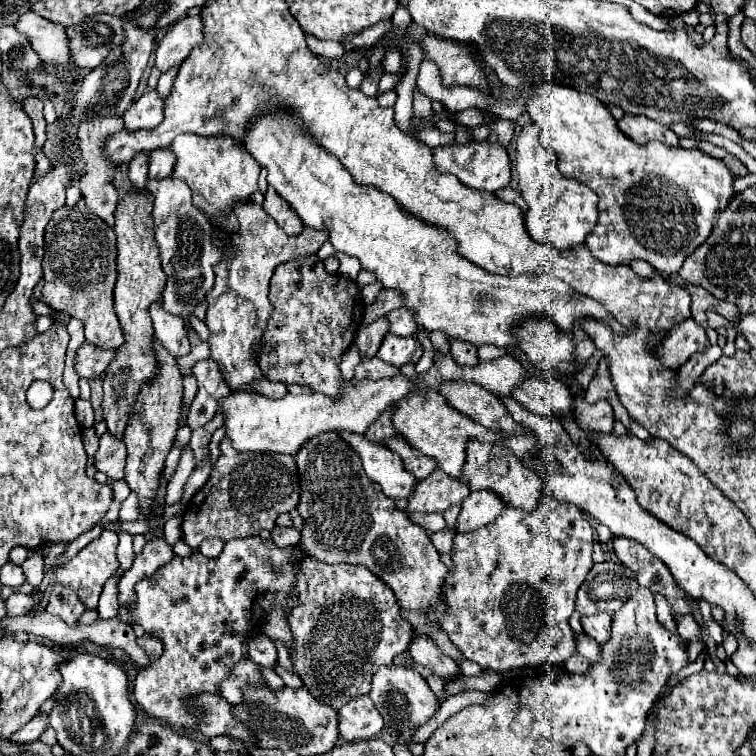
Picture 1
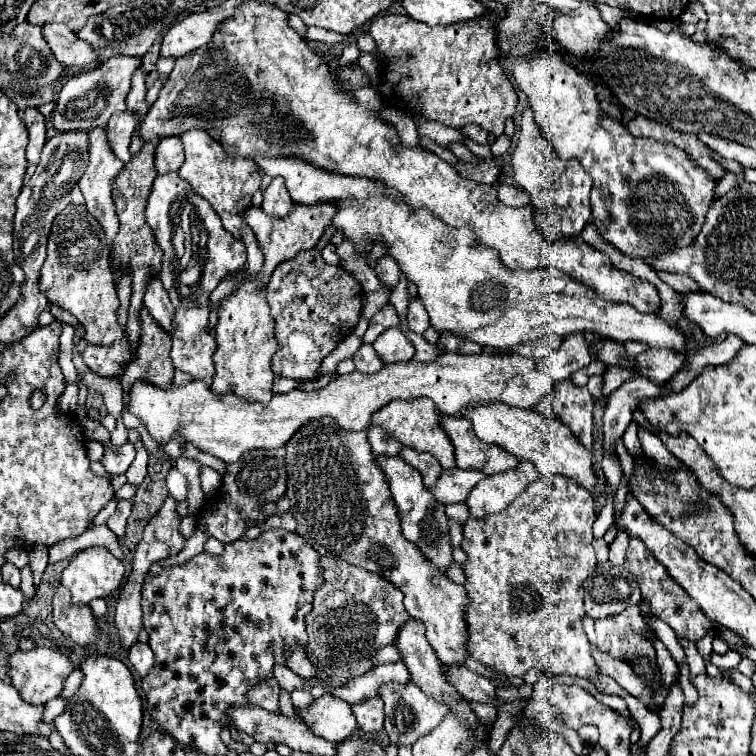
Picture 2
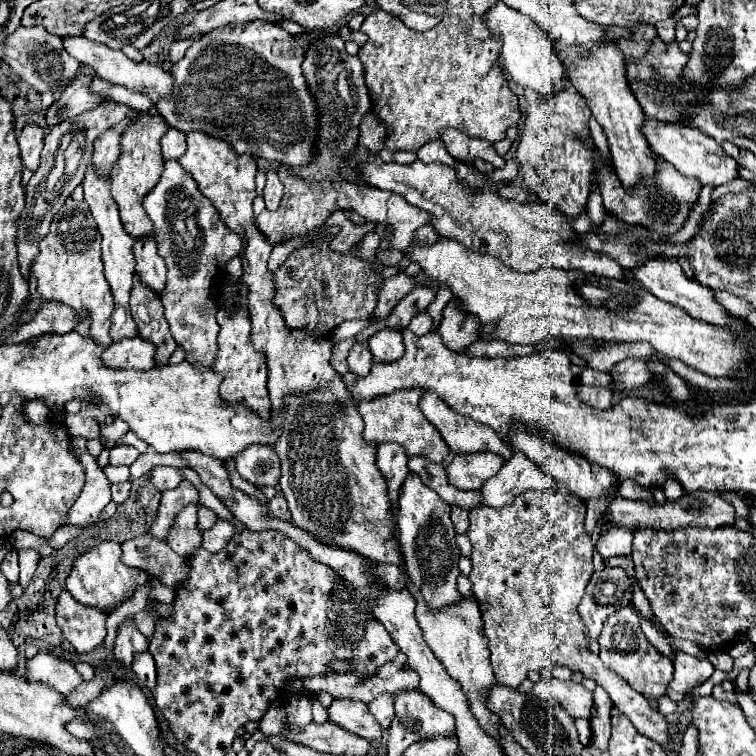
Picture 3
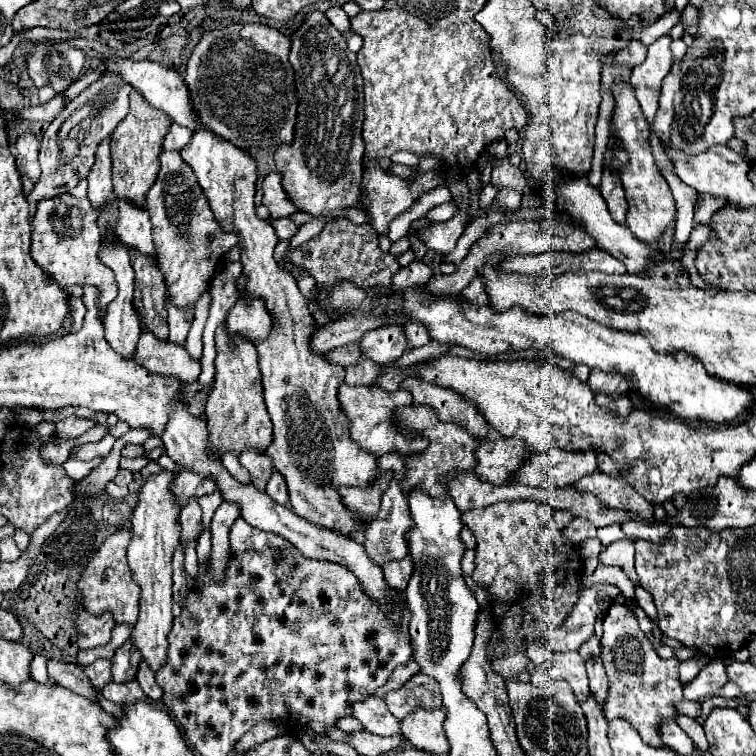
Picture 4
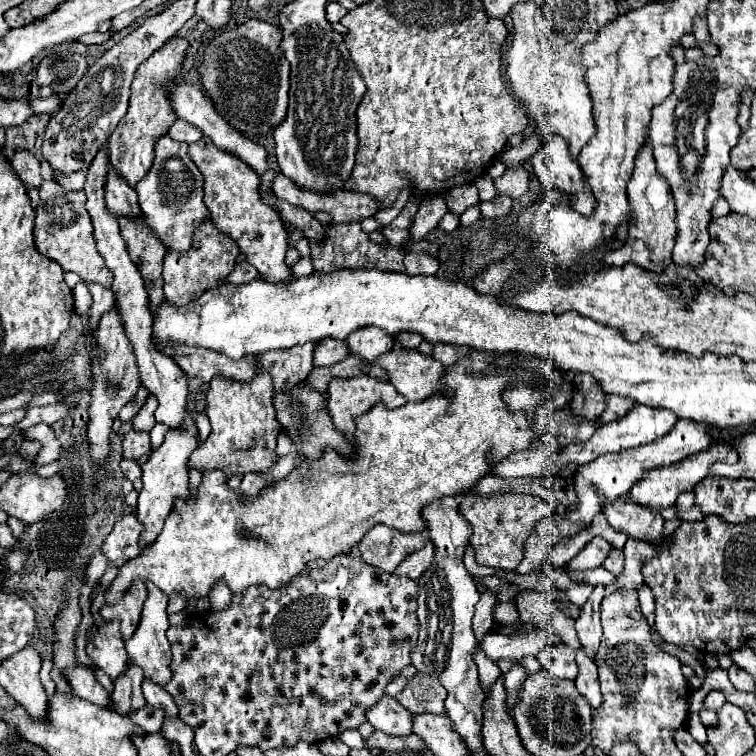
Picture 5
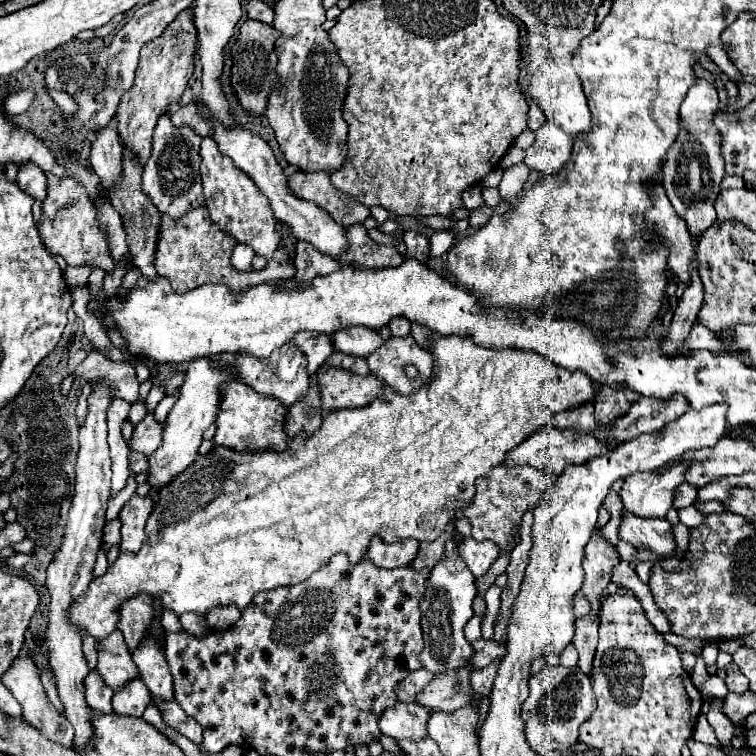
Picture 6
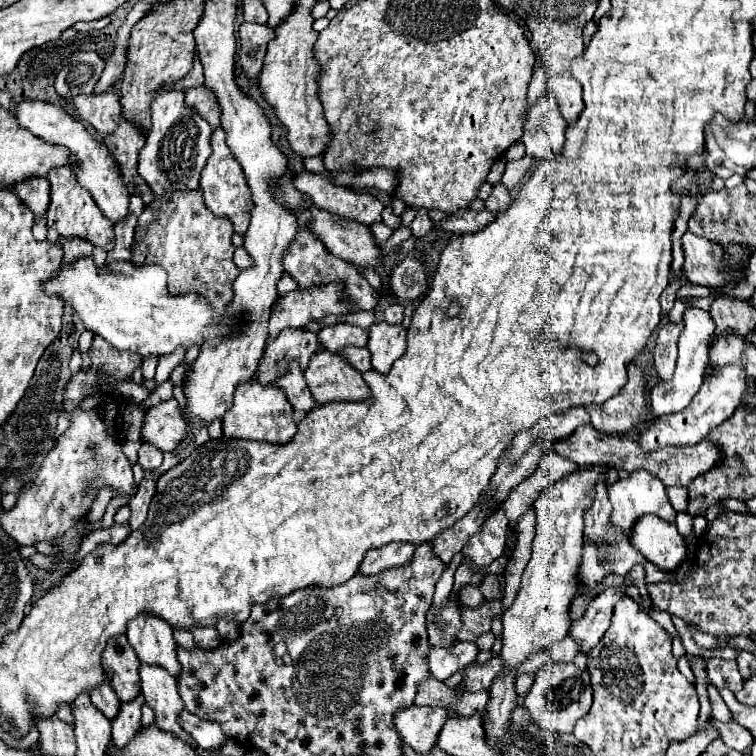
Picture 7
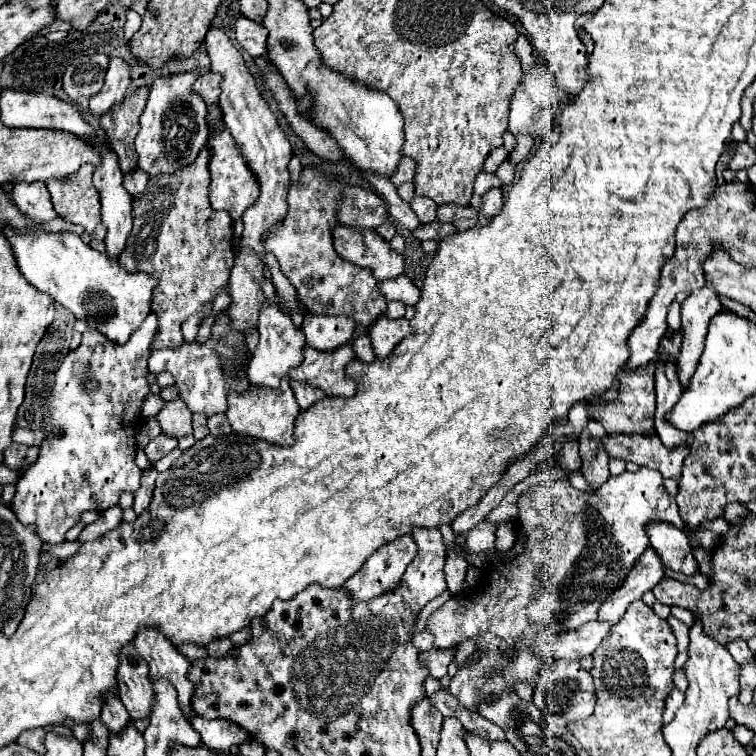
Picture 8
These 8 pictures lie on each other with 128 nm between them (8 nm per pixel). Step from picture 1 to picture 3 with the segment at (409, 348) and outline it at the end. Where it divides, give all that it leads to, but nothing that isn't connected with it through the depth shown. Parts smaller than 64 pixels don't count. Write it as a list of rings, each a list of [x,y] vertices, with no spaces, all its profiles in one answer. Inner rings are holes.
[[[384,328],[382,332],[376,332],[370,340],[368,340],[368,348],[374,356],[376,362],[394,362],[400,360],[404,356],[404,338],[402,332],[398,330],[390,330]]]

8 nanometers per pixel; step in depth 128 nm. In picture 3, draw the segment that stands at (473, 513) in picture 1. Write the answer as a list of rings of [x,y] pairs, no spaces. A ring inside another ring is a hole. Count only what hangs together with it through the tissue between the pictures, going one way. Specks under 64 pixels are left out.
[[[514,452],[514,456],[504,462],[504,468],[482,486],[482,502],[486,506],[502,508],[526,490],[546,490],[550,480],[552,478],[544,474],[544,470],[538,468],[538,464],[534,464],[526,454]]]

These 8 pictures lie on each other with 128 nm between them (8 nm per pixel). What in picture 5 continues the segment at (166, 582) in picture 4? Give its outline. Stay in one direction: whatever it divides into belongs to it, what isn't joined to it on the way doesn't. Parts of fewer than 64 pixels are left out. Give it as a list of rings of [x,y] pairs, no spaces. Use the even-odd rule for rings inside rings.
[[[190,378],[188,380],[188,402],[186,402],[186,416],[182,420],[180,426],[170,428],[162,446],[158,446],[150,458],[142,464],[142,490],[138,496],[138,520],[144,524],[144,532],[142,532],[142,548],[146,544],[150,544],[150,540],[154,540],[158,536],[158,532],[162,530],[162,524],[166,520],[166,516],[170,514],[170,508],[174,506],[174,498],[186,498],[188,492],[188,458],[190,454],[198,448],[198,428],[196,428],[196,420],[194,414],[196,412],[204,412],[206,410],[206,384],[198,378]],[[146,584],[148,586],[148,598],[144,602],[144,610],[142,610],[142,620],[136,628],[136,632],[132,634],[130,640],[126,640],[126,652],[130,656],[130,662],[140,666],[144,670],[144,676],[148,680],[152,680],[158,686],[166,686],[166,682],[170,682],[172,672],[170,672],[170,642],[166,640],[166,630],[168,630],[168,614],[166,614],[166,604],[168,604],[168,596],[158,590],[154,584]]]

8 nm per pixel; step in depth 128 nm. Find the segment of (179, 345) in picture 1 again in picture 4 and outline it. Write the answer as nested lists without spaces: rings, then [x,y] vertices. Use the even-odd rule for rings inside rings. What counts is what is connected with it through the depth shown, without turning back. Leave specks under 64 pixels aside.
[[[118,200],[118,222],[116,222],[116,232],[118,238],[130,246],[136,248],[142,254],[150,254],[154,256],[154,244],[152,244],[152,224],[150,224],[150,216],[142,206],[132,204],[130,200]]]

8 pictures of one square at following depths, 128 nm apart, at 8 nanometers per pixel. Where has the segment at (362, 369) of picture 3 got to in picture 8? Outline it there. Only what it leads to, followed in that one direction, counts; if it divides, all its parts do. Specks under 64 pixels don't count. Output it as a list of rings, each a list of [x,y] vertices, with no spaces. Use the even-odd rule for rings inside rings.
[[[278,304],[262,306],[260,318],[258,318],[258,330],[260,330],[260,342],[258,342],[256,352],[250,358],[246,376],[252,386],[278,388],[280,378],[284,378],[292,366],[298,366],[302,362],[302,348],[306,344],[306,338],[298,328],[294,328],[290,316],[280,312]]]

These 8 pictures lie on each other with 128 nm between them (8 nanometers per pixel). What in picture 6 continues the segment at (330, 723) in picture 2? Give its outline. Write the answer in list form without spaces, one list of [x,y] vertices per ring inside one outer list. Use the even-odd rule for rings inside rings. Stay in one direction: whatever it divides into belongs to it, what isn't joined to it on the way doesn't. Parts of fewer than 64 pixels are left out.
[[[400,702],[382,714],[378,724],[386,736],[392,736],[396,740],[424,740],[428,736],[428,718],[430,712],[424,706]]]

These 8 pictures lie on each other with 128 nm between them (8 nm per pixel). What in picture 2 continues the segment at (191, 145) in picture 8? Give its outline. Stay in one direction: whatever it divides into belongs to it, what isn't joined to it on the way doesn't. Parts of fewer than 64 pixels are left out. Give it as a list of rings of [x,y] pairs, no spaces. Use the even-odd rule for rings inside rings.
[[[178,172],[158,176],[146,202],[146,220],[156,234],[158,246],[164,250],[160,280],[170,292],[170,302],[174,306],[174,328],[172,328],[172,362],[176,368],[188,372],[196,380],[206,380],[212,384],[214,376],[214,352],[216,340],[208,328],[210,314],[210,294],[218,282],[242,270],[246,264],[246,248],[242,240],[236,240],[220,224],[216,212],[202,200]]]

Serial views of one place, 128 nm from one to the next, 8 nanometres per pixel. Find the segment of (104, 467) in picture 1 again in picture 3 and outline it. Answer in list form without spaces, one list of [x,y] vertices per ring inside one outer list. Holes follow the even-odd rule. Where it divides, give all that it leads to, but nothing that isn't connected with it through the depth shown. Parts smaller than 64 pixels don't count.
[[[116,444],[112,450],[110,450],[110,464],[112,466],[130,466],[136,458],[140,456],[140,452],[134,448],[134,446],[128,446],[128,444]]]

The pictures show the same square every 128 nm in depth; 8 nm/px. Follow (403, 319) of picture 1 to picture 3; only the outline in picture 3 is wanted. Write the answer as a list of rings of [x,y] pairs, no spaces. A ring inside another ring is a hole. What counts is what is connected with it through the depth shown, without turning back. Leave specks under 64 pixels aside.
[[[418,314],[414,316],[414,320],[410,322],[410,330],[416,334],[416,336],[426,336],[430,330],[432,330],[432,318],[430,314]],[[369,319],[342,322],[332,331],[333,343],[356,336],[356,334],[366,328],[369,323]]]

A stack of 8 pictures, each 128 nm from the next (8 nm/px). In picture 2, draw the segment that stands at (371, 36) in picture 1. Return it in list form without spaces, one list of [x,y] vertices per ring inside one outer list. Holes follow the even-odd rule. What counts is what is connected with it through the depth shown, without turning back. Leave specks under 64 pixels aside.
[[[315,26],[308,27],[306,37],[308,40],[315,40],[330,44],[336,44],[339,43],[340,40],[344,40],[344,36],[342,36],[342,34],[336,34],[336,32]]]

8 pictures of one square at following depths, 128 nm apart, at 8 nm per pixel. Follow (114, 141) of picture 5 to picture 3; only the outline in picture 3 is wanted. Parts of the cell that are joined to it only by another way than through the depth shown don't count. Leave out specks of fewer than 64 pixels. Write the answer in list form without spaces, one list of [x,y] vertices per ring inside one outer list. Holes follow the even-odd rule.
[[[154,110],[150,112],[138,112],[136,120],[126,126],[122,140],[120,140],[120,158],[114,164],[110,172],[110,182],[112,182],[112,198],[116,200],[120,208],[120,220],[124,228],[128,230],[130,236],[150,236],[154,234],[154,228],[150,224],[150,218],[142,206],[142,198],[158,184],[162,168],[164,168],[164,158],[160,152],[160,138],[168,132],[166,120]]]

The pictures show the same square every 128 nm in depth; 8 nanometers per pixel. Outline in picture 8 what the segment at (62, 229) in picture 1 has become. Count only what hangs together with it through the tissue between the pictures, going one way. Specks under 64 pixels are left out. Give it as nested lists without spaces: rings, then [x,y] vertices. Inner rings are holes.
[[[82,164],[66,180],[48,180],[46,186],[56,212],[64,220],[80,224],[92,238],[104,240],[106,228],[100,222],[100,196],[92,184],[92,172],[92,164]]]

